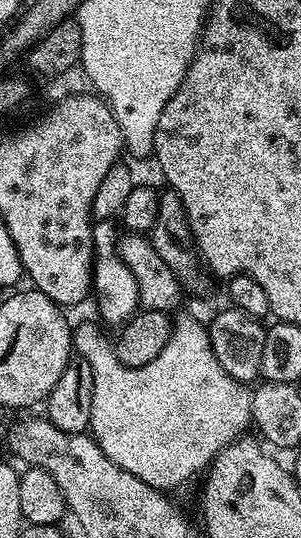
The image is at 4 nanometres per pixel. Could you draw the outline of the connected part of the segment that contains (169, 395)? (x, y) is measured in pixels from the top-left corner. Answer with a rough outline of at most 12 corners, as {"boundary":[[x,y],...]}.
{"boundary":[[178,317],[126,367],[84,321],[90,435],[173,491],[251,426],[251,390]]}

